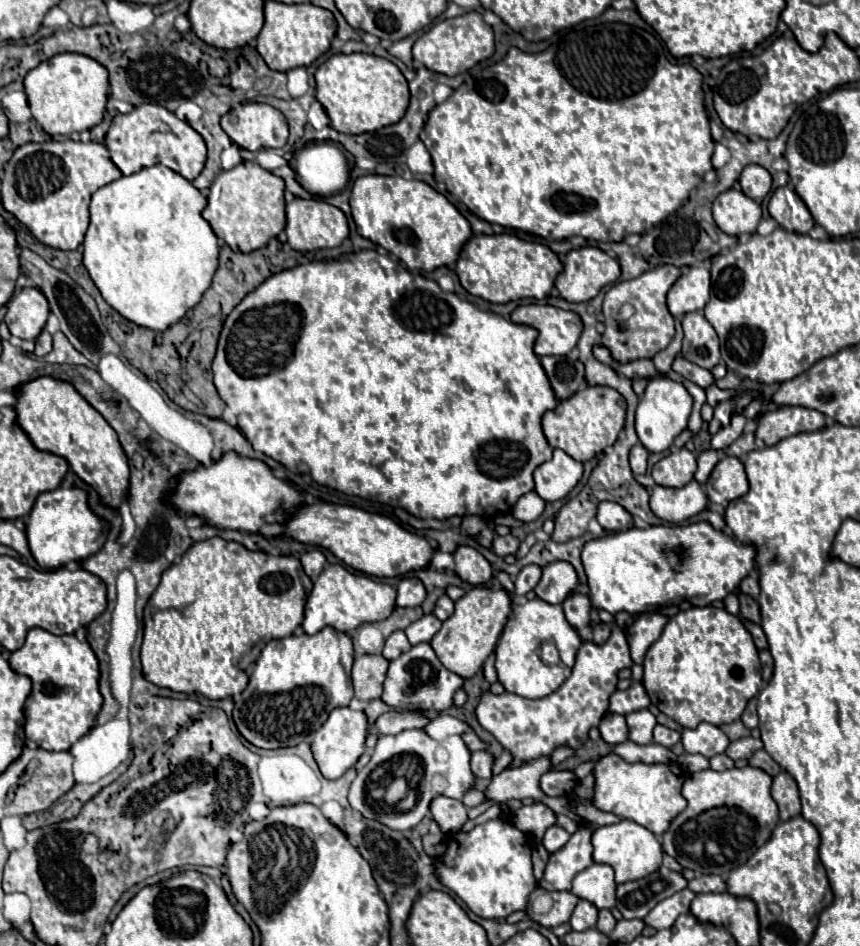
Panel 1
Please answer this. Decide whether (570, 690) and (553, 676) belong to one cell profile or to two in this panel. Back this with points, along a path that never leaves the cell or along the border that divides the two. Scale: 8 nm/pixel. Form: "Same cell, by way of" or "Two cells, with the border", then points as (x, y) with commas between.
Two cells, with the border (505, 691), (529, 699), (549, 696), (570, 677), (576, 661), (576, 654), (583, 641)

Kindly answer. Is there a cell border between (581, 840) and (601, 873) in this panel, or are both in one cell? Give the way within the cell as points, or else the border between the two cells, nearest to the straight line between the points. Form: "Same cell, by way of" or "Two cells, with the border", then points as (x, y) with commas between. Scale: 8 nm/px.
Two cells, with the border (571, 891), (574, 878), (582, 870), (585, 870), (594, 863)

